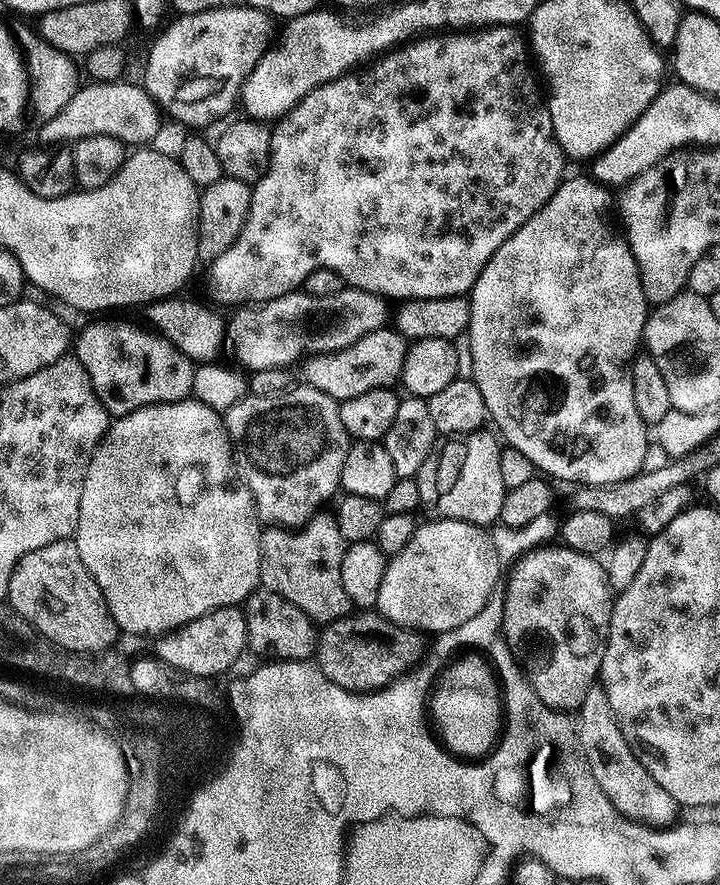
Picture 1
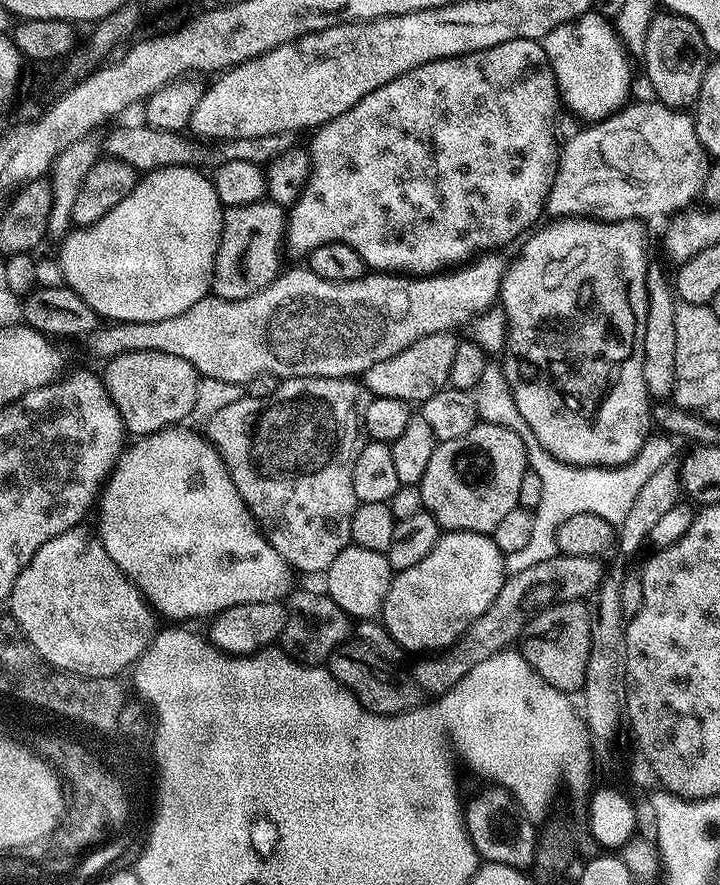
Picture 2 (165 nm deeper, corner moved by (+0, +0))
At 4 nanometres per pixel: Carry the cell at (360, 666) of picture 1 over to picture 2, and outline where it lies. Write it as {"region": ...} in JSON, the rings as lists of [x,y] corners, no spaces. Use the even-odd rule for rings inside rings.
{"region":[[[557,554],[546,558],[546,562],[538,562],[538,566],[529,566],[527,570],[511,573],[505,579],[502,590],[498,590],[498,598],[494,598],[494,602],[490,602],[488,609],[457,638],[452,647],[443,649],[439,653],[440,660],[432,660],[436,658],[421,659],[424,661],[413,670],[412,676],[400,672],[404,670],[401,670],[397,665],[378,658],[378,654],[373,648],[359,642],[345,642],[339,648],[335,648],[332,651],[332,657],[326,661],[326,667],[339,684],[346,686],[346,690],[350,690],[356,695],[358,702],[367,712],[373,712],[379,716],[397,716],[403,712],[410,712],[417,703],[416,696],[412,693],[416,688],[416,684],[422,691],[429,692],[429,697],[439,698],[443,696],[459,680],[466,678],[466,674],[470,674],[470,670],[474,670],[474,666],[486,662],[486,658],[490,658],[490,654],[498,654],[511,649],[519,641],[524,629],[528,626],[528,621],[532,619],[535,613],[543,612],[544,609],[552,607],[555,603],[565,604],[571,600],[584,600],[599,592],[600,584],[604,581],[606,575],[604,562],[603,559],[595,556],[578,558],[577,556]]]}

